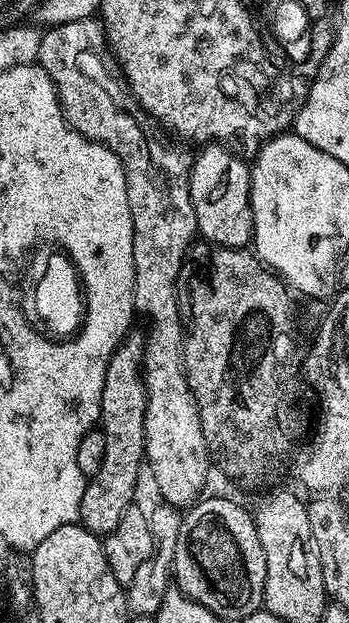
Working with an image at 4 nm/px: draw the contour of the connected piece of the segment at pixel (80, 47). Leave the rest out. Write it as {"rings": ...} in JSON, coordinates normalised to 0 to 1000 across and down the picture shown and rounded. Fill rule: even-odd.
{"rings":[[[281,30],[232,35],[186,35],[160,45],[135,45],[112,59],[112,108],[140,119],[169,154],[169,175],[198,204],[229,212],[249,225],[298,231],[347,260],[364,287],[370,337],[381,350],[381,421],[387,422],[387,498],[421,512],[421,533],[410,554],[404,596],[421,621],[415,658],[415,745],[433,751],[444,783],[458,790],[464,807],[533,819],[585,795],[593,756],[610,751],[610,738],[593,724],[587,697],[576,690],[570,655],[536,618],[536,599],[524,594],[524,547],[530,520],[513,515],[513,482],[501,477],[501,448],[524,430],[536,396],[564,385],[570,364],[564,343],[547,323],[547,271],[542,250],[524,244],[487,244],[456,226],[458,213],[441,197],[413,191],[415,181],[358,146],[355,136],[318,124],[307,103],[284,82],[309,75],[295,40]]]}

